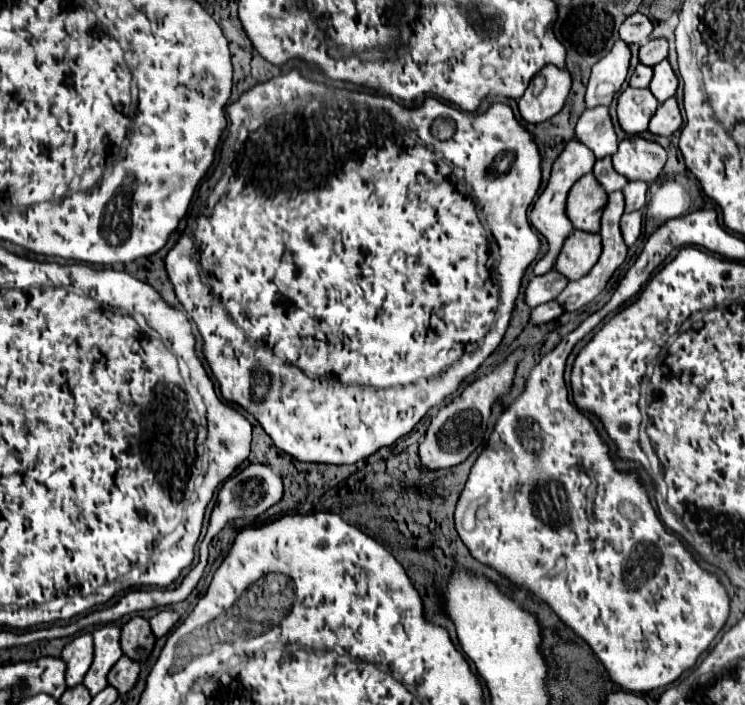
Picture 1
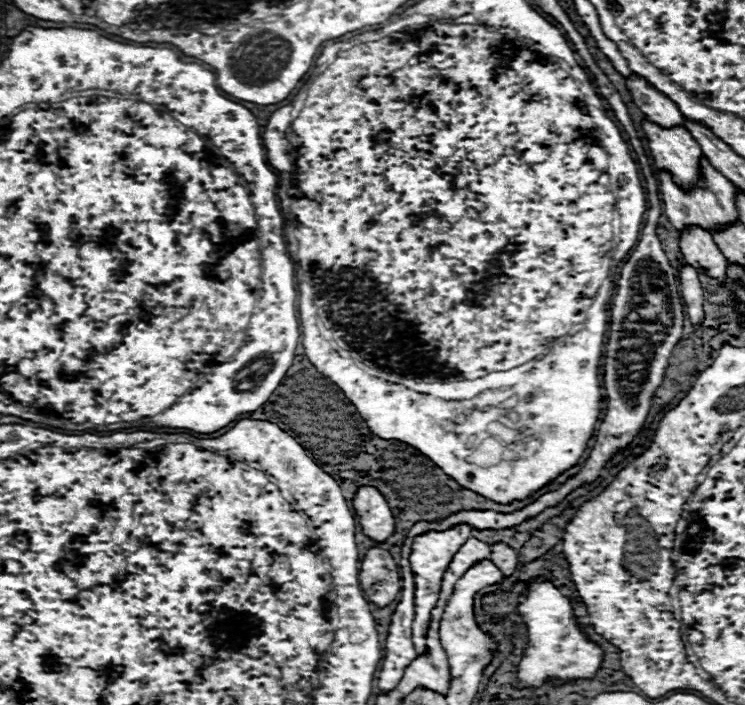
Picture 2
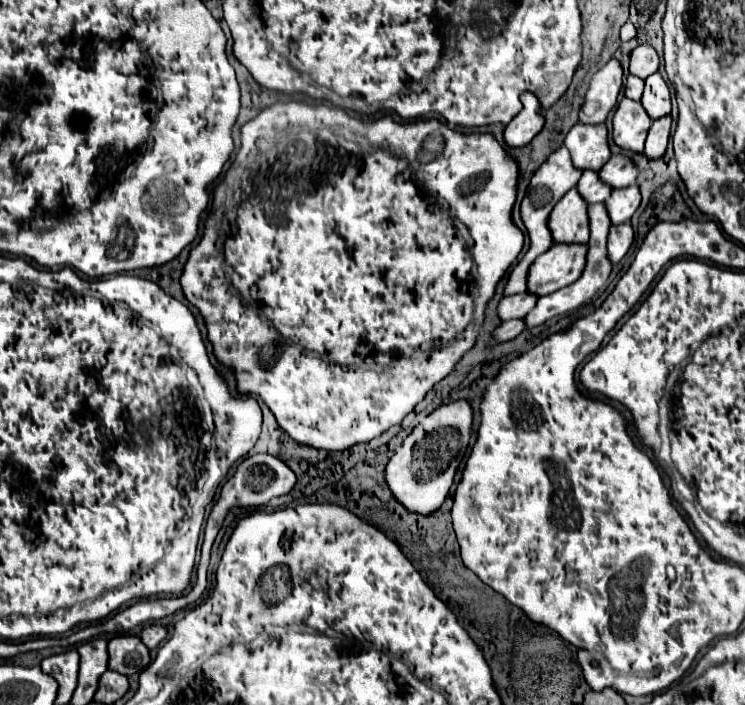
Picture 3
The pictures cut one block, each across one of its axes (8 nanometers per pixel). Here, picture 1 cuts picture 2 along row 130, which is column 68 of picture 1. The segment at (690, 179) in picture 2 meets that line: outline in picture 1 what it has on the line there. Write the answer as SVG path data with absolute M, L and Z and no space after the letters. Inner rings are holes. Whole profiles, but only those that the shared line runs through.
M82 634L64 646L60 658L66 664L66 686L68 688L78 686L82 682L86 668L90 668L92 654L94 654L94 648L92 648L90 634Z

